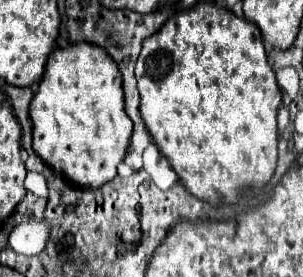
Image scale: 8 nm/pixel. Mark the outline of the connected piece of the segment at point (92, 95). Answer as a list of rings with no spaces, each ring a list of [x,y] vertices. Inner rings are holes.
[[[89,42],[55,48],[49,54],[29,114],[33,120],[33,150],[49,168],[91,190],[117,176],[117,166],[127,154],[133,122],[123,106],[121,72],[103,48]]]

